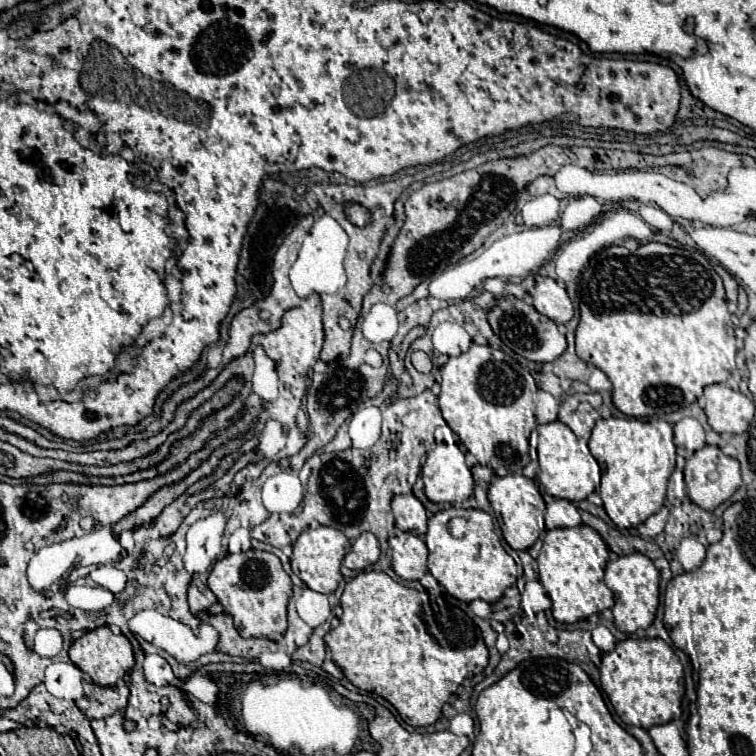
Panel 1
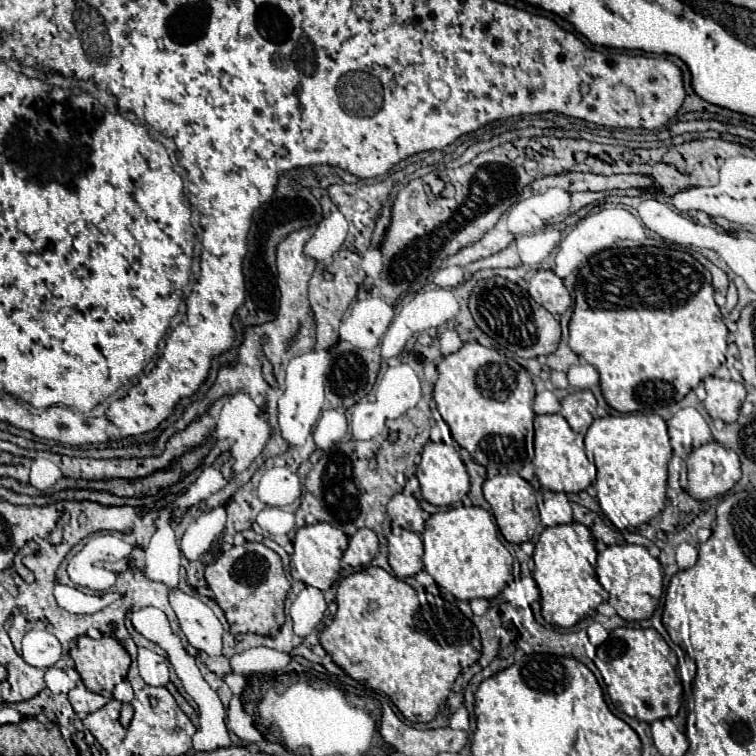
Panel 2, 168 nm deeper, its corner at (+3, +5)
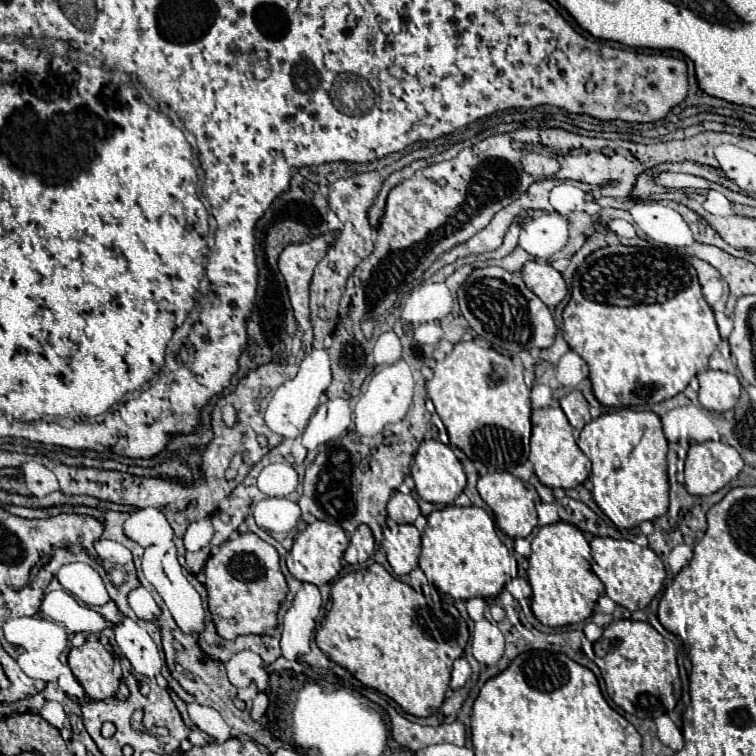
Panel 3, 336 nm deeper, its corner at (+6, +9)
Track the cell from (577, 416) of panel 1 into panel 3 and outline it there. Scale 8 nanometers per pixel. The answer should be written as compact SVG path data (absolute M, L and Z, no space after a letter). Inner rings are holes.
M572 391L568 393L564 399L560 399L560 407L566 413L570 425L574 429L582 429L588 421L590 421L590 413L588 413L588 401L584 399L582 391Z

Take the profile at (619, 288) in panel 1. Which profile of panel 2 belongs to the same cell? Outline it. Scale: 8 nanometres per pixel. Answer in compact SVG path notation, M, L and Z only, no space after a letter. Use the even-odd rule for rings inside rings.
M629 247L629 249L605 249L593 255L587 265L579 271L575 281L575 309L569 321L569 347L581 355L587 363L591 363L601 377L601 391L609 407L619 413L633 413L633 411L655 411L657 407L671 405L681 401L691 389L695 389L705 377L713 375L721 363L725 361L727 351L727 327L723 323L723 315L713 301L713 285L711 273L689 253L677 249L663 249L663 247Z

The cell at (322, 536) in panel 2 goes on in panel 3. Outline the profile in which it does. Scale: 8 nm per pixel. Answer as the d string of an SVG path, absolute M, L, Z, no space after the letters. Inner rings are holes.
M316 521L312 525L306 525L306 529L298 533L298 537L294 539L294 547L290 549L290 557L294 563L292 575L302 583L312 583L318 587L330 583L342 567L342 555L348 543L350 539L346 537L344 529L340 529L340 525L332 525L326 521Z

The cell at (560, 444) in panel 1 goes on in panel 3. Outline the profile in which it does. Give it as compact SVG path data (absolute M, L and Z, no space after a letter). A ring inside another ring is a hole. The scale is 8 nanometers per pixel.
M544 407L534 409L531 414L532 433L530 437L530 461L534 465L534 473L540 483L546 487L562 487L572 489L582 485L590 475L590 461L580 451L576 443L574 429L568 425L564 411L560 407Z

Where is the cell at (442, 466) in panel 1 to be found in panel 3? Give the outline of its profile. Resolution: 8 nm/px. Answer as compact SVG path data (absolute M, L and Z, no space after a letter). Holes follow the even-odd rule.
M434 439L424 441L418 447L414 463L412 463L412 479L416 483L418 495L424 501L434 503L434 505L450 505L466 487L466 475L464 475L464 469L462 469L462 463L458 461L458 457L454 455L454 451L448 445L434 441Z

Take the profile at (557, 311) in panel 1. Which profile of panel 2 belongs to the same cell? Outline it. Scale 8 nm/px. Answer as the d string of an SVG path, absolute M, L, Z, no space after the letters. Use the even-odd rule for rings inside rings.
M539 269L529 281L529 295L553 315L563 315L571 305L571 295L553 271Z

